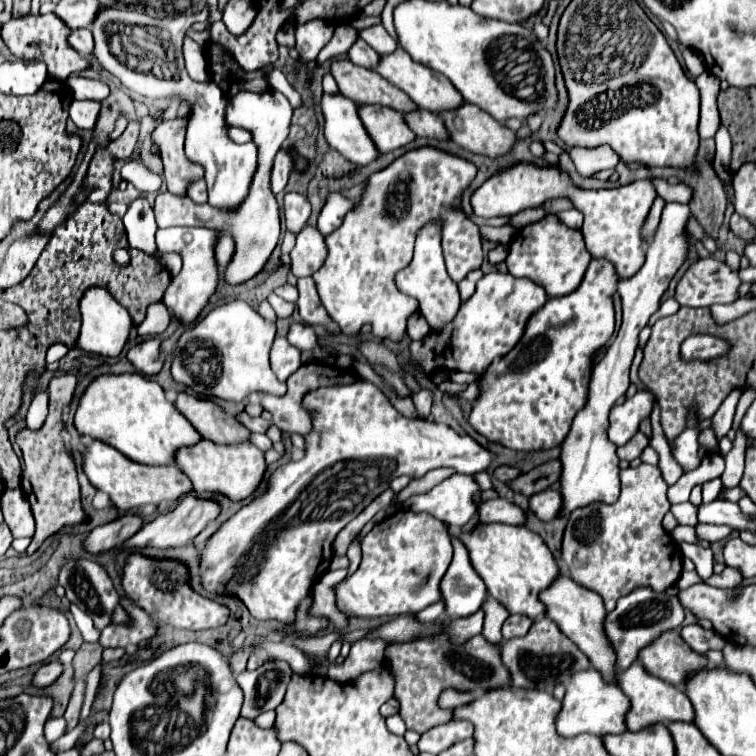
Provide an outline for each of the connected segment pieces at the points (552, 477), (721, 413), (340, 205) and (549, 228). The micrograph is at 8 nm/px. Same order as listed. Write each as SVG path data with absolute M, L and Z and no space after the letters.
M552 460L552 462L546 462L546 464L540 464L536 468L532 468L530 472L526 472L518 480L514 480L514 484L510 482L508 486L514 492L534 496L534 494L558 484L560 474L562 474L562 464L558 460Z
M734 390L716 410L716 414L712 416L712 430L716 434L716 440L722 440L726 436L726 432L732 428L732 418L734 418L734 410L740 398L740 390Z
M330 194L330 196L328 196L328 202L324 204L324 208L322 208L322 212L320 212L320 218L318 218L318 230L320 230L324 236L328 236L332 230L336 230L336 228L342 224L346 212L348 212L352 206L354 206L354 204L352 204L348 198L344 198L342 194Z
M546 214L542 220L518 230L514 240L510 242L506 266L512 276L530 278L540 284L550 298L558 298L568 296L570 292L574 292L574 288L578 288L590 260L592 256L584 246L582 232L564 226L554 214Z

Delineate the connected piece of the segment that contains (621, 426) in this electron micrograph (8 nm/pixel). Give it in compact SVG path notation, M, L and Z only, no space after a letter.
M636 392L630 400L616 404L610 412L610 426L608 426L610 442L616 446L626 444L638 432L640 420L650 416L652 402L654 402L652 392Z

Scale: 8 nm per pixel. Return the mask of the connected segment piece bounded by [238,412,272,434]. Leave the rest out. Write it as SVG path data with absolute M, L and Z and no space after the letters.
M242 412L242 414L238 416L238 420L240 420L250 432L258 432L258 434L266 434L266 430L272 426L270 420L264 420L264 418L252 418L252 416L248 416L246 412Z

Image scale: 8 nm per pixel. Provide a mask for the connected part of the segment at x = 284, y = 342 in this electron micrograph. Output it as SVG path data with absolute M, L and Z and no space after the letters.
M278 336L274 340L272 352L270 352L270 364L274 374L278 376L278 380L288 380L288 376L292 372L296 372L302 364L300 358L300 350L294 348L286 336Z

